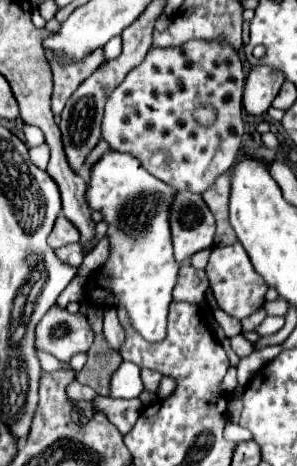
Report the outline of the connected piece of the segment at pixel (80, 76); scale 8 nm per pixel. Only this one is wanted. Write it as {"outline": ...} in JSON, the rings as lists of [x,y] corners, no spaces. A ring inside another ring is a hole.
{"outline":[[[103,50],[91,54],[83,64],[64,64],[60,62],[56,54],[46,51],[53,73],[53,98],[51,108],[54,115],[62,112],[69,96],[75,92],[77,86],[88,78],[103,62]],[[56,61],[56,62],[55,62]]]}

